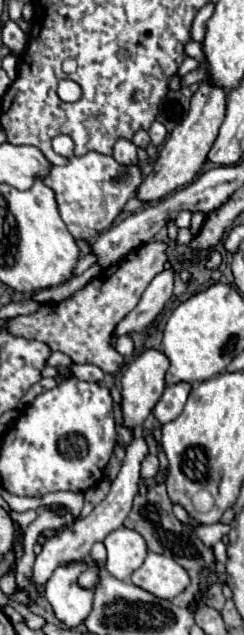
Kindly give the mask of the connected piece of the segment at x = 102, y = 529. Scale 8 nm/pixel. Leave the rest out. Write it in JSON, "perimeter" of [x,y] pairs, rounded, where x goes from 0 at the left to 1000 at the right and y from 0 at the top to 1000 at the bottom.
{"perimeter":[[[561,687],[520,706],[512,706],[512,728],[496,734],[496,743],[488,750],[463,756],[455,762],[455,775],[430,781],[430,787],[381,800],[381,806],[340,816],[340,819],[307,819],[299,825],[283,825],[283,831],[250,835],[250,838],[225,838],[176,860],[176,869],[152,876],[143,882],[143,891],[135,891],[135,910],[143,910],[143,920],[152,923],[184,923],[193,910],[217,904],[217,898],[242,891],[242,888],[266,888],[266,885],[291,885],[291,882],[332,882],[332,879],[357,879],[365,869],[373,869],[373,860],[389,854],[422,854],[430,844],[480,831],[504,828],[504,819],[520,816],[529,803],[537,803],[537,791],[545,791],[545,781],[561,778],[570,772],[570,731],[578,724],[594,721],[602,715],[602,699],[578,687]]]}

